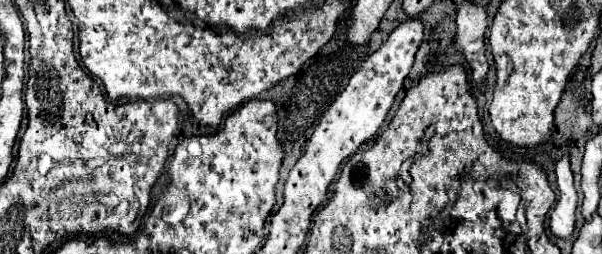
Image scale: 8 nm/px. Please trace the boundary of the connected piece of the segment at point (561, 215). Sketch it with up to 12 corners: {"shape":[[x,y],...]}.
{"shape":[[569,156],[555,164],[559,198],[549,216],[557,238],[575,230],[577,192]]}

